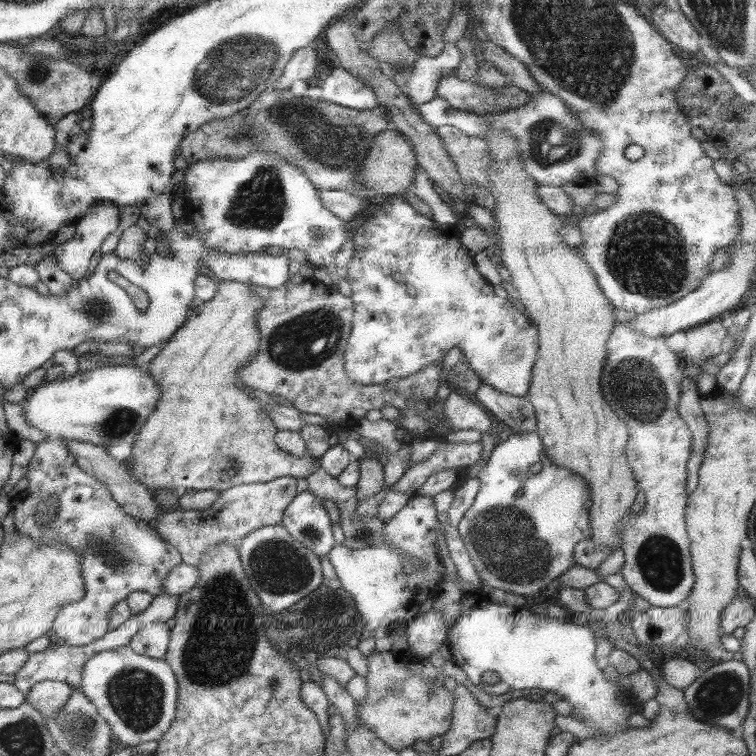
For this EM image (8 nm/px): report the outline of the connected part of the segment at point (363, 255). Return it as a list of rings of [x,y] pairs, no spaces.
[[[390,196],[379,202],[375,202],[375,208],[366,214],[367,218],[357,228],[355,234],[349,240],[353,243],[353,256],[347,262],[347,266],[341,274],[349,283],[349,299],[352,306],[352,321],[350,322],[350,333],[346,339],[346,346],[342,353],[344,371],[347,378],[355,384],[370,385],[381,384],[389,379],[398,379],[412,375],[432,362],[439,362],[451,348],[459,348],[463,357],[467,361],[469,368],[480,378],[483,384],[497,389],[497,391],[508,394],[509,396],[524,397],[528,390],[531,370],[535,358],[537,358],[537,331],[524,313],[519,313],[511,300],[501,299],[495,296],[492,284],[477,272],[473,264],[473,258],[468,250],[463,248],[460,243],[460,232],[454,224],[437,224],[430,218],[424,218],[417,213],[409,199],[401,199],[399,196]]]

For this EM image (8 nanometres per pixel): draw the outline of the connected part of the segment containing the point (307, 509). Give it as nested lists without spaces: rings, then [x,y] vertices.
[[[305,490],[297,493],[283,510],[281,525],[303,548],[311,550],[318,559],[325,558],[334,545],[331,520],[321,499]]]

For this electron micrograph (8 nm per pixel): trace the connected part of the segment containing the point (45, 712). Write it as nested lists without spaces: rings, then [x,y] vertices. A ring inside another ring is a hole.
[[[43,680],[31,686],[24,700],[31,703],[31,707],[37,709],[43,718],[51,720],[63,708],[73,692],[72,689],[65,682]]]

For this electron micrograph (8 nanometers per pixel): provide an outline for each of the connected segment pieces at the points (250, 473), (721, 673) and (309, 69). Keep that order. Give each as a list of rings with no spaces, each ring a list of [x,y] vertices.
[[[217,281],[217,288],[213,297],[205,303],[194,303],[191,315],[187,321],[183,323],[167,340],[161,351],[153,357],[146,365],[145,371],[149,374],[149,378],[157,384],[159,388],[159,399],[153,407],[153,411],[145,417],[143,425],[139,427],[139,432],[135,435],[135,442],[131,446],[131,452],[126,458],[126,470],[133,480],[137,480],[139,484],[143,484],[145,488],[161,488],[161,490],[173,490],[173,488],[182,488],[184,492],[189,490],[215,490],[220,492],[225,488],[231,488],[240,484],[262,483],[270,481],[282,476],[290,476],[294,479],[305,478],[309,473],[315,471],[315,467],[319,467],[318,460],[311,456],[291,456],[288,452],[279,449],[275,445],[274,434],[277,430],[273,427],[271,419],[265,415],[265,411],[261,409],[262,403],[253,397],[248,391],[245,383],[245,372],[249,360],[257,355],[259,347],[259,333],[257,333],[257,312],[261,308],[261,300],[257,299],[257,295],[251,291],[251,283],[241,283],[241,281]]]
[[[733,659],[719,660],[707,669],[703,668],[703,672],[694,678],[694,682],[681,692],[689,714],[695,720],[699,720],[703,724],[711,724],[711,726],[721,726],[731,732],[741,726],[741,722],[747,714],[749,680],[749,670],[743,662]]]
[[[309,43],[293,52],[289,61],[281,70],[281,76],[275,80],[272,89],[289,89],[293,80],[305,81],[305,78],[309,78],[313,72],[315,72],[315,48]]]

